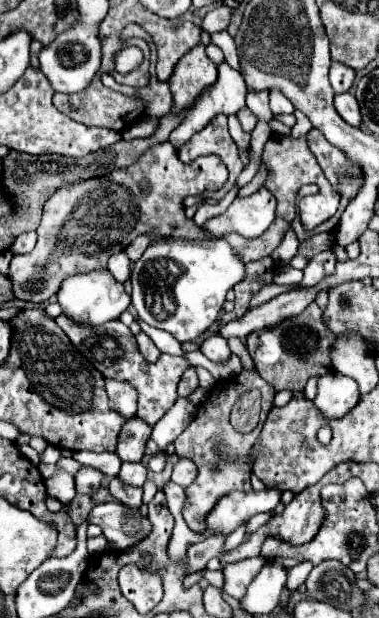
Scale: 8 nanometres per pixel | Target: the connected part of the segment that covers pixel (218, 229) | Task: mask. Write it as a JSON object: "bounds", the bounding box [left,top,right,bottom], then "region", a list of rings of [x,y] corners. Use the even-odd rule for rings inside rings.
{"bounds":[201,187,276,237],"region":[[[261,187],[257,193],[249,197],[239,197],[235,199],[229,209],[215,217],[209,219],[201,229],[205,233],[213,233],[213,237],[225,237],[227,233],[239,233],[243,237],[259,237],[275,219],[276,199]]]}

